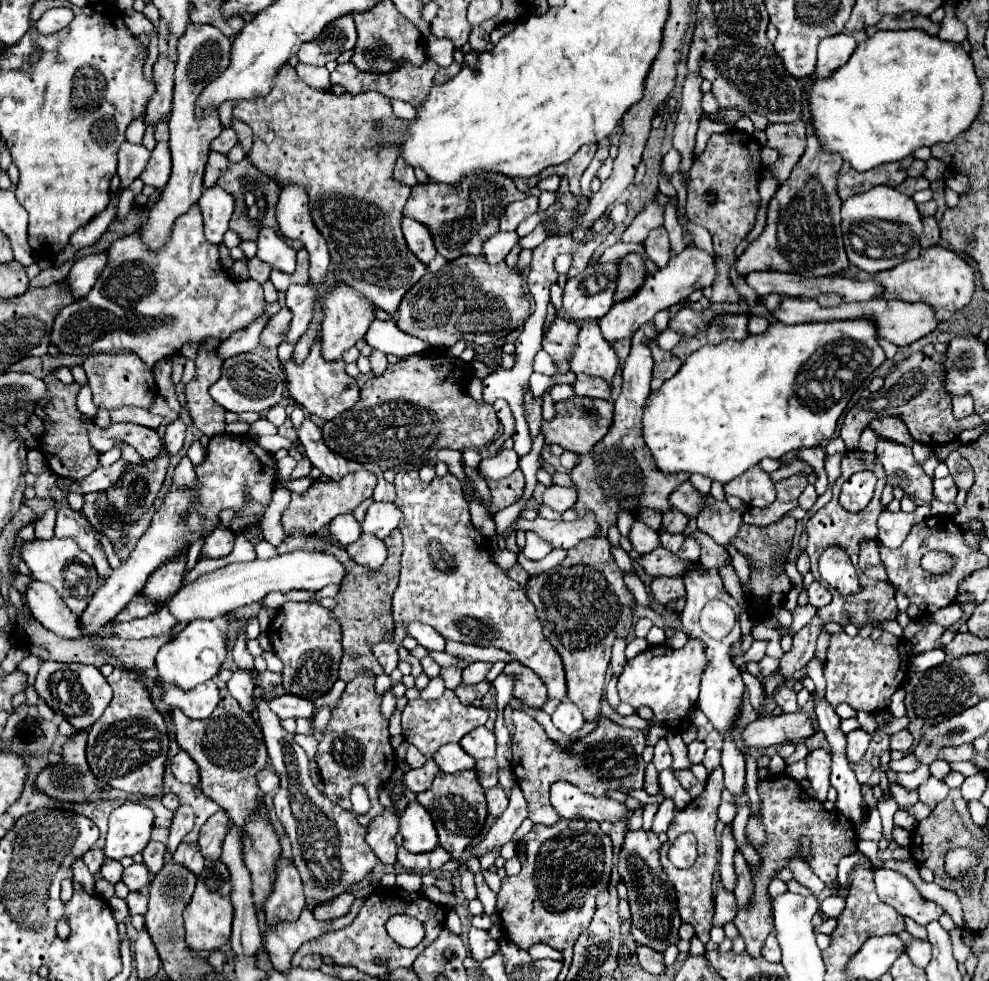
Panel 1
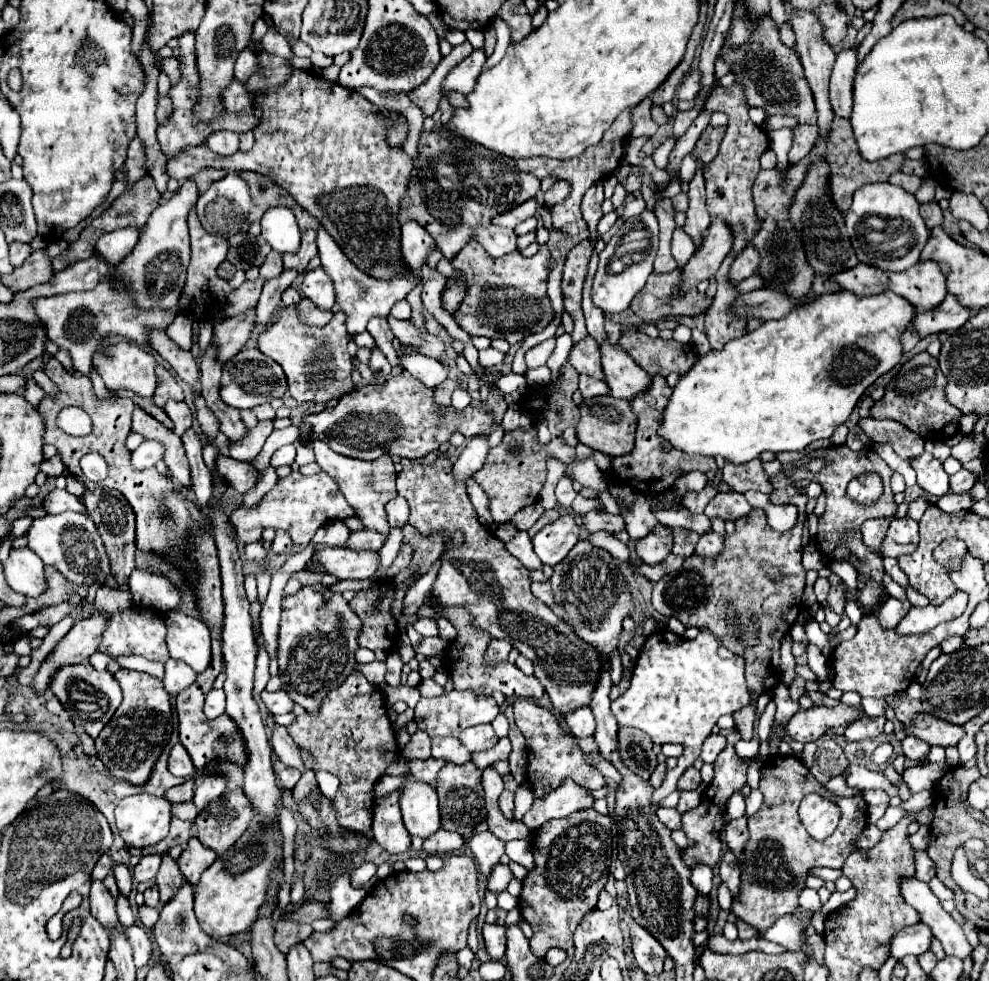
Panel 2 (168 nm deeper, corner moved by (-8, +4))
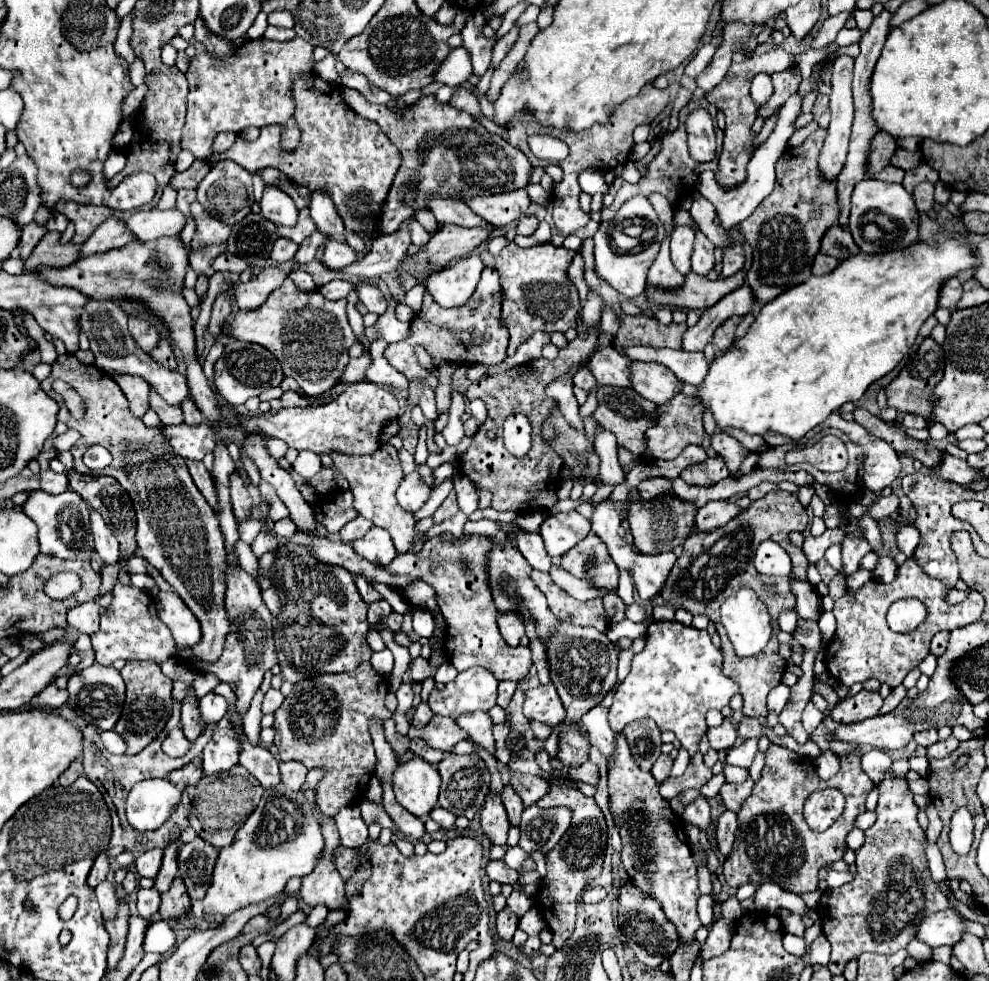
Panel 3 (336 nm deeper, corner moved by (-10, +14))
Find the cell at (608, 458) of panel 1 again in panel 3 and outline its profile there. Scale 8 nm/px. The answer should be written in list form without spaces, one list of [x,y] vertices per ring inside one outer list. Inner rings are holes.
[[[677,394],[677,398],[673,398],[673,402],[669,402],[669,406],[661,406],[659,410],[659,418],[657,424],[647,432],[647,454],[645,460],[673,460],[681,454],[681,450],[687,444],[701,444],[703,436],[705,436],[705,428],[703,428],[703,408],[701,402],[697,398],[685,396],[685,394]]]

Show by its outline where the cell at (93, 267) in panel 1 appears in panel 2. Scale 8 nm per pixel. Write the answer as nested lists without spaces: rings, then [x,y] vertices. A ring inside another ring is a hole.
[[[121,228],[121,230],[115,230],[115,232],[103,234],[97,240],[95,252],[113,268],[133,250],[137,238],[139,238],[139,230]]]

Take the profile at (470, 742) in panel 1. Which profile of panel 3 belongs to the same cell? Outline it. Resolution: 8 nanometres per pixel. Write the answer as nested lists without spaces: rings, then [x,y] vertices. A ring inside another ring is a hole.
[[[471,712],[471,714],[461,714],[457,718],[457,724],[469,734],[471,740],[475,740],[477,744],[481,744],[483,748],[487,748],[491,754],[495,752],[493,744],[493,722],[491,716],[487,712]]]

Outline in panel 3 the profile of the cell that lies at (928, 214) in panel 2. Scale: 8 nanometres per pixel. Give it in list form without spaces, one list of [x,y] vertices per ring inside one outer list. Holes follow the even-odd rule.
[[[921,182],[915,192],[913,192],[913,198],[915,198],[915,204],[921,212],[929,212],[931,206],[933,206],[933,184],[929,182]]]

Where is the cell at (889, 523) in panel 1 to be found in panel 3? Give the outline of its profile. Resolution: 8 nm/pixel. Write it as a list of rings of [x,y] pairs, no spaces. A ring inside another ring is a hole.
[[[901,524],[897,528],[897,546],[899,546],[899,550],[907,558],[911,558],[913,552],[915,552],[915,548],[917,548],[917,544],[919,544],[919,530],[913,524],[909,524],[909,526]]]

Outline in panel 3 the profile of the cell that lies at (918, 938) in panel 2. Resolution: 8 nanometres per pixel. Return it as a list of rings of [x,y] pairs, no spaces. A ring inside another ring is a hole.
[[[947,908],[943,912],[931,914],[929,918],[925,918],[925,922],[921,922],[917,938],[925,944],[933,946],[955,946],[963,934],[967,932],[963,918],[953,910]]]

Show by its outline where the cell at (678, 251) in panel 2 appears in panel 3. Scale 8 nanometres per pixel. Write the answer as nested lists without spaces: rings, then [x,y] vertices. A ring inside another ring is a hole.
[[[677,226],[671,234],[671,260],[681,274],[691,272],[691,254],[693,254],[695,232],[689,226]]]

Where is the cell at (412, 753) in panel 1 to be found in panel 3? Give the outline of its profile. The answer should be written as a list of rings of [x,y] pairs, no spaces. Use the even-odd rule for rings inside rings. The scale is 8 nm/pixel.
[[[421,702],[421,704],[417,706],[415,718],[413,718],[413,726],[417,726],[417,728],[423,728],[423,726],[429,722],[429,718],[431,718],[431,716],[433,716],[433,712],[431,712],[429,704],[427,704],[427,702]]]

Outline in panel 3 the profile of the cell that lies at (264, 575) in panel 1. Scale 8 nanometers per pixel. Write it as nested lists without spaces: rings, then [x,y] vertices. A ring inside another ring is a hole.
[[[373,526],[363,538],[353,542],[353,550],[357,550],[357,554],[367,558],[369,562],[377,564],[389,564],[397,556],[389,532],[377,526]]]

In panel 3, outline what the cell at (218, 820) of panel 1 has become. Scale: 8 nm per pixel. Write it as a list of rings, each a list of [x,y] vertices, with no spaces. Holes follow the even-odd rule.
[[[241,764],[233,766],[229,772],[203,776],[195,788],[199,788],[199,794],[191,802],[189,824],[215,848],[223,848],[233,842],[233,834],[245,824],[245,818],[249,818],[249,814],[257,808],[257,802],[265,792],[261,782]]]

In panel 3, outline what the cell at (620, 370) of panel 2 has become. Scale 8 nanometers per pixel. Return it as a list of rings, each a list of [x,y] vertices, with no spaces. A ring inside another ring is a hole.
[[[633,362],[631,382],[637,394],[655,402],[657,406],[667,404],[675,394],[681,392],[681,382],[677,376],[669,368],[655,362]]]

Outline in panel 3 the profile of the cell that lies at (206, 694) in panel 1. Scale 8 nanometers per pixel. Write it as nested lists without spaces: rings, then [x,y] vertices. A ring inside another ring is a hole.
[[[209,692],[207,696],[201,698],[199,710],[201,710],[201,720],[203,720],[205,726],[217,726],[217,722],[227,712],[227,702],[225,702],[223,696],[217,696],[217,694]]]

